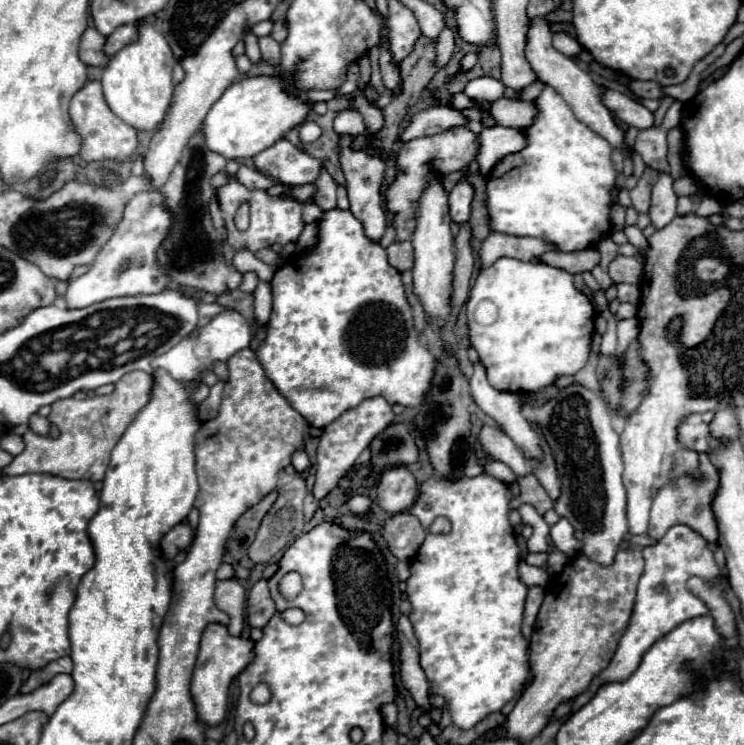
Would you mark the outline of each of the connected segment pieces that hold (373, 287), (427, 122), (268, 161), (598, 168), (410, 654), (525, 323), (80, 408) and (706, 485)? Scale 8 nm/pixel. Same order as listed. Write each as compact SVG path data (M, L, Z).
M341 209L325 211L319 221L319 245L315 247L315 253L309 251L305 255L305 251L303 251L303 253L289 255L287 263L281 265L277 269L277 273L273 275L271 289L273 289L273 313L267 323L267 339L257 349L257 357L259 357L261 365L265 367L267 377L277 387L277 391L291 403L291 407L295 411L299 411L307 419L309 425L323 429L331 421L335 421L341 413L357 407L361 401L371 399L371 397L385 397L391 405L399 403L405 407L417 407L417 403L421 403L421 395L425 395L425 387L429 387L429 375L433 375L433 355L423 345L421 335L417 333L417 329L413 325L413 311L405 297L405 285L401 281L401 273L387 263L387 251L381 247L381 243L371 241L365 235L363 223L359 219L355 219L355 215L351 211L341 211Z
M433 107L411 119L411 123L401 133L401 141L411 141L417 137L439 135L451 127L467 127L469 117L455 107Z
M279 139L273 147L253 157L253 161L261 173L293 187L313 183L321 171L319 159L303 153L287 139Z
M545 87L537 97L539 115L535 123L525 131L527 147L519 153L501 159L487 179L487 207L491 217L491 229L517 237L541 237L553 241L559 251L579 251L595 245L611 229L611 189L615 185L615 169L611 165L611 145L585 127L557 91Z
M401 615L399 623L397 623L397 641L401 643L401 677L403 677L403 685L411 691L415 703L429 713L433 709L431 705L431 683L423 671L423 667L419 665L419 641L417 635L413 631L413 625L409 621L409 617Z
M507 257L481 269L467 301L471 345L487 369L487 379L495 389L513 393L539 391L559 375L577 373L589 357L593 313L591 301L575 289L571 273Z
M133 371L123 375L115 391L103 397L87 397L87 399L61 399L51 405L49 421L59 427L59 439L45 439L27 431L25 451L13 459L9 467L3 469L3 475L25 475L25 473L51 473L63 479L87 479L87 481L103 481L105 471L109 467L109 455L115 443L121 439L129 423L137 417L137 413L149 403L153 389L153 377L143 371Z
M701 453L699 459L701 459L701 473L705 475L705 479L701 483L693 483L693 479L679 477L679 479L673 479L669 485L665 485L657 493L657 497L651 505L651 517L649 517L649 529L647 529L647 535L651 539L661 539L665 535L665 531L675 523L689 523L695 531L701 531L701 535L713 547L717 547L719 529L717 529L717 519L713 513L713 499L719 489L719 469L713 465L709 453L707 455Z

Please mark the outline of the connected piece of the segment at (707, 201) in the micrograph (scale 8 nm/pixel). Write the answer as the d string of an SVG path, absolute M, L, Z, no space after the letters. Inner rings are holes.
M703 197L703 201L699 203L699 209L697 209L697 215L703 215L703 217L709 217L709 215L715 215L715 213L719 213L721 211L721 207L719 207L719 203L713 199L713 197Z

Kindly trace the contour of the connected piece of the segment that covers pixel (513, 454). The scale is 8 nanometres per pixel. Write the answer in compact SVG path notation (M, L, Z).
M485 425L485 427L481 429L481 433L479 433L479 439L481 439L483 449L485 449L493 459L509 465L517 477L529 473L529 463L527 463L527 459L521 455L521 451L517 449L517 445L515 445L501 429Z

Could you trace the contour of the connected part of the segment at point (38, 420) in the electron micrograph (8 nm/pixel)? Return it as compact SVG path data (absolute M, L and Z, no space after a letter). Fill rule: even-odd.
M33 415L33 419L29 419L29 429L39 433L39 435L47 435L49 433L49 421L45 417Z

